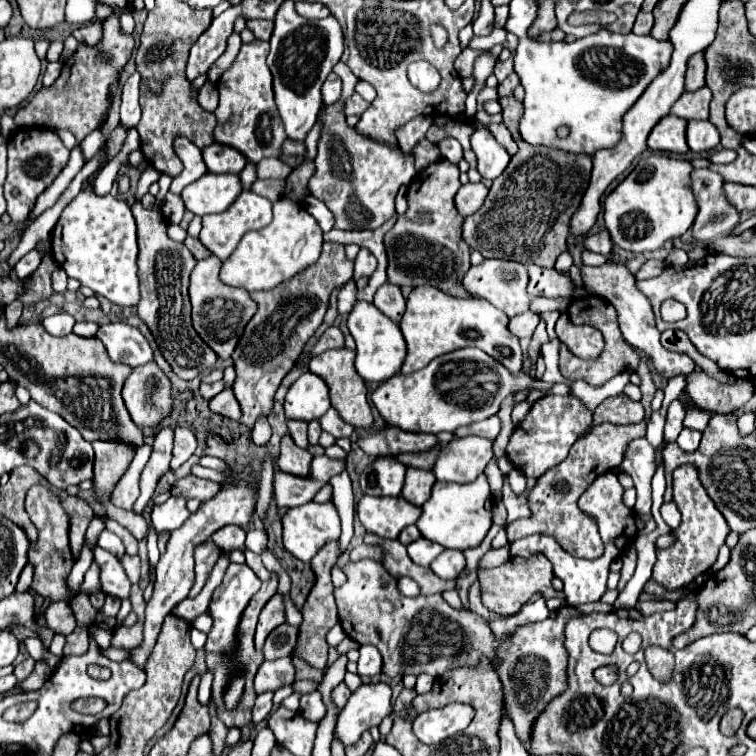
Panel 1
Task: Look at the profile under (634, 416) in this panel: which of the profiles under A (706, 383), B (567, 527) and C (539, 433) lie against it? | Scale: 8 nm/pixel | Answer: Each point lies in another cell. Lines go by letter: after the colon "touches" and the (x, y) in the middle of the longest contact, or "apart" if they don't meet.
A: apart
B: touches (618, 424)
C: touches (591, 418)

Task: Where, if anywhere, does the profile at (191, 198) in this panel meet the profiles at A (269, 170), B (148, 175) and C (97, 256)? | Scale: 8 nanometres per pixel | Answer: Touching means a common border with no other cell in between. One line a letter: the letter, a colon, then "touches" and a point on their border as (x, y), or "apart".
A: apart
B: apart
C: apart

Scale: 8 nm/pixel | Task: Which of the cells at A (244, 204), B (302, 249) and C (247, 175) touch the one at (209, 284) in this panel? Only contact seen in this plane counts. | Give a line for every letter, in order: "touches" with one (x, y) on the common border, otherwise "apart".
A: touches (217, 256)
B: touches (227, 284)
C: apart

